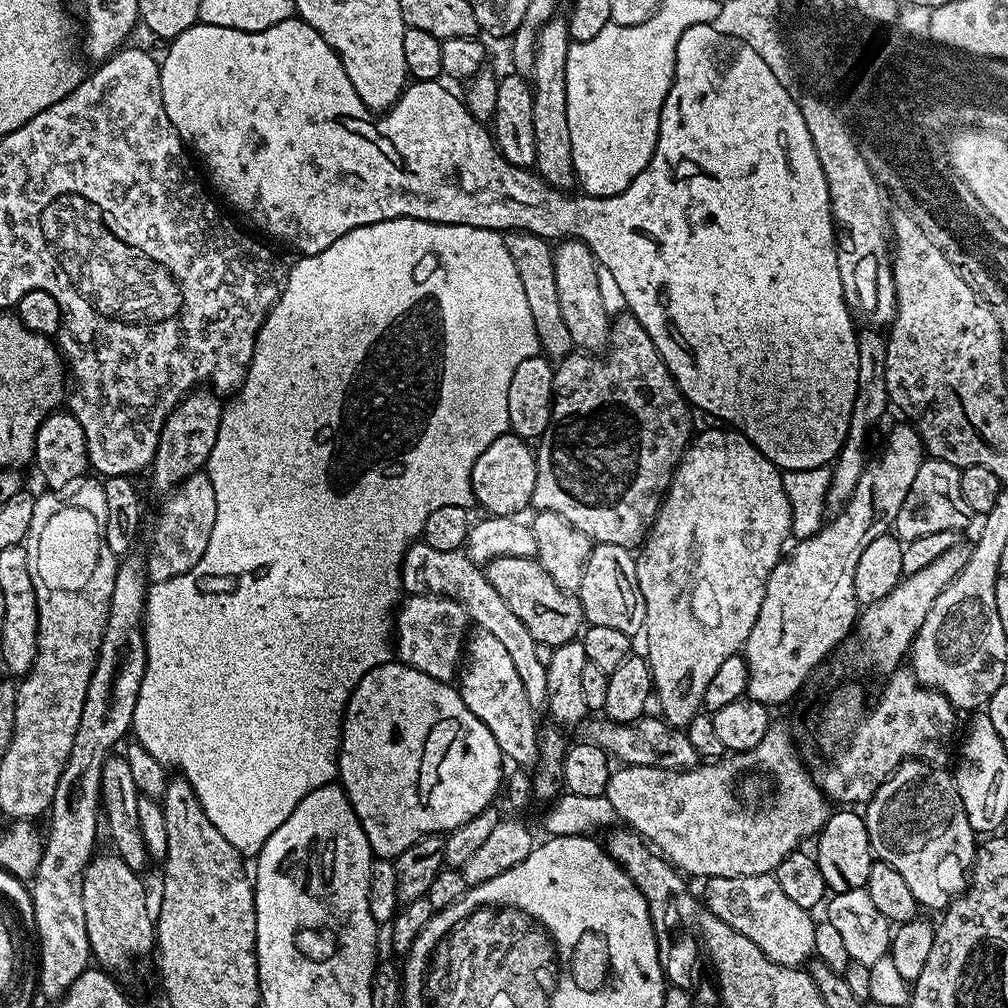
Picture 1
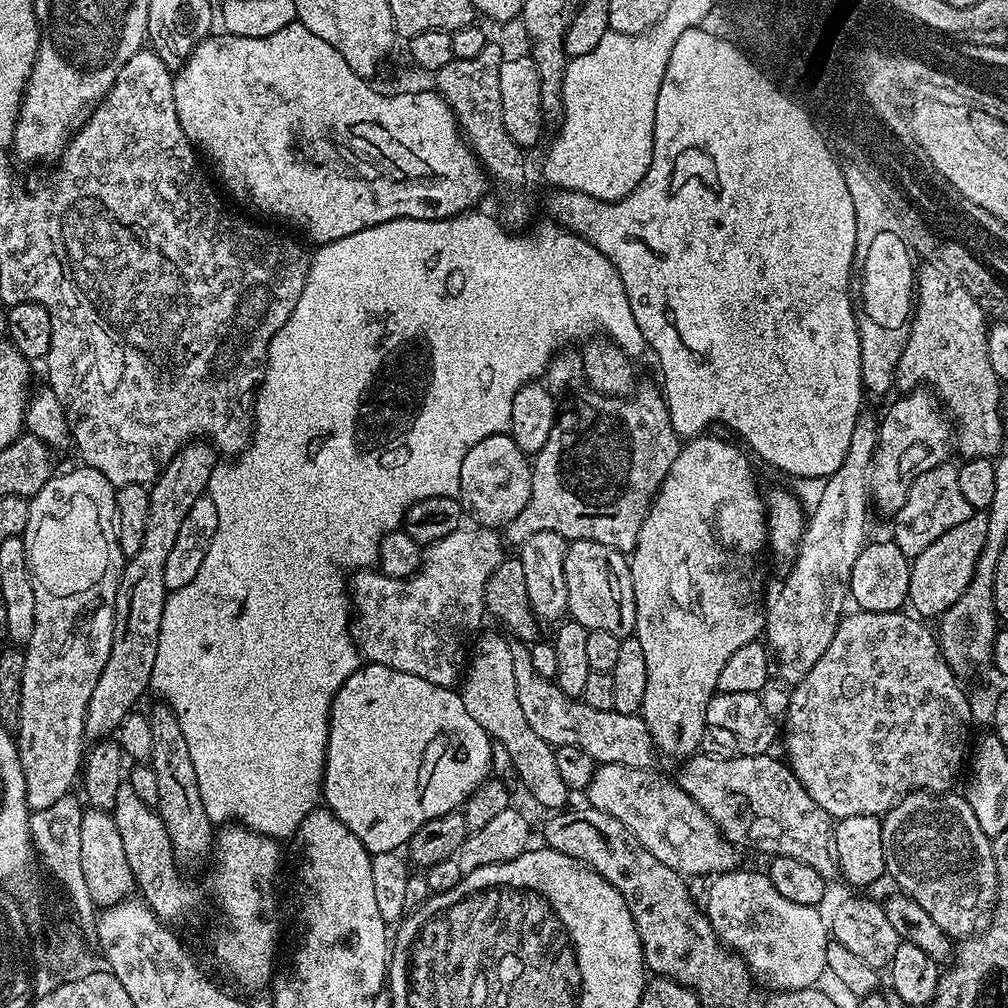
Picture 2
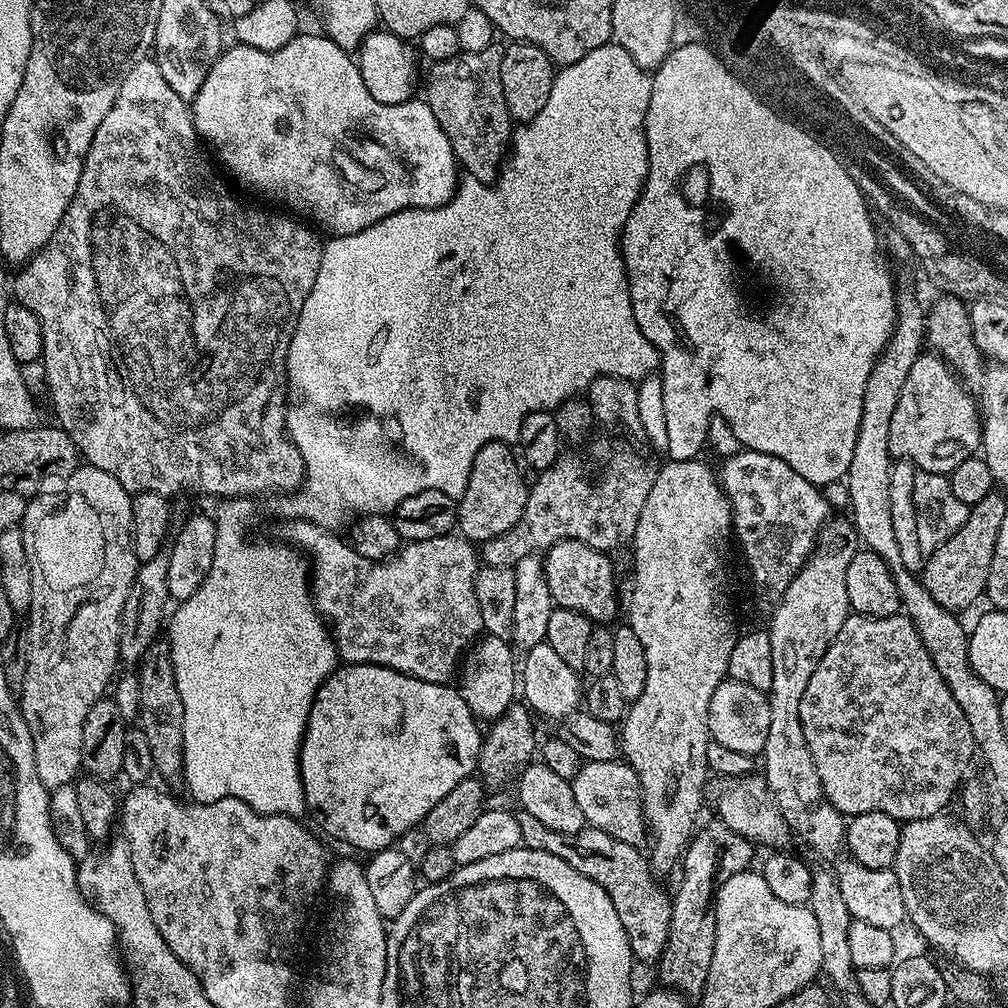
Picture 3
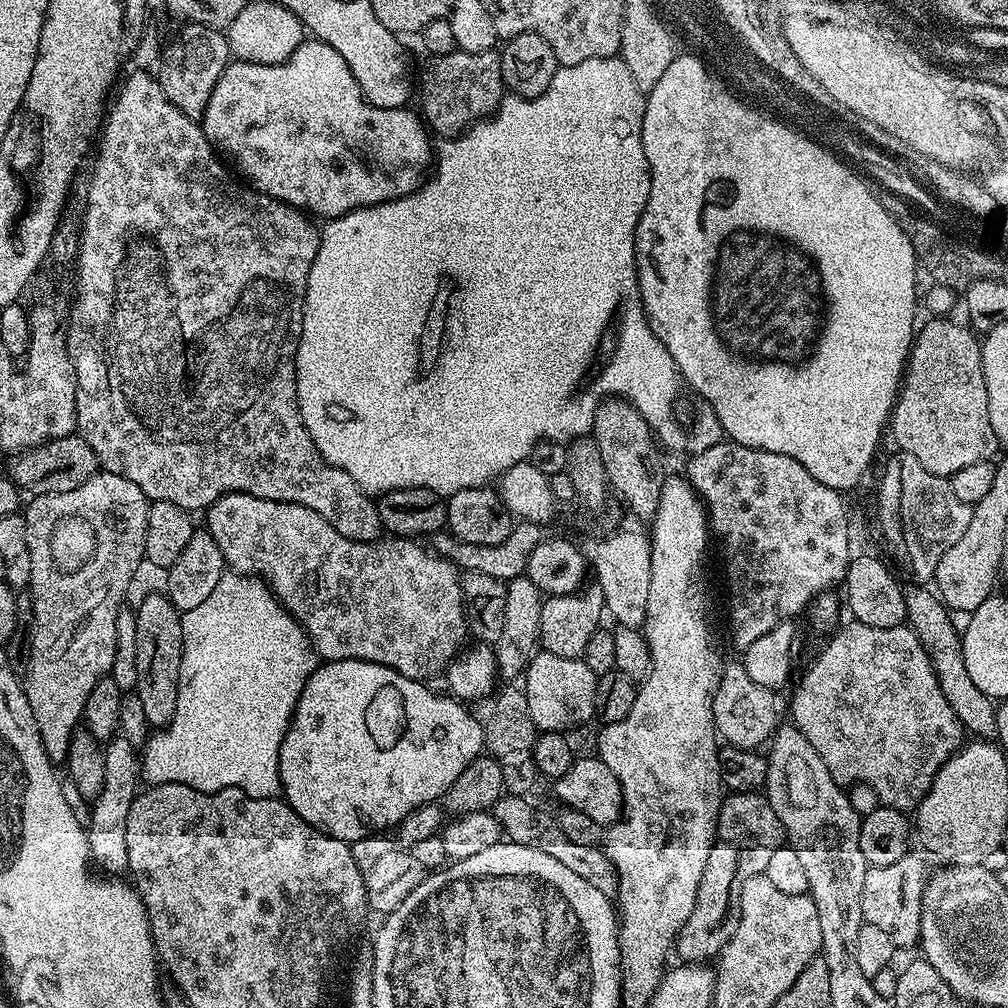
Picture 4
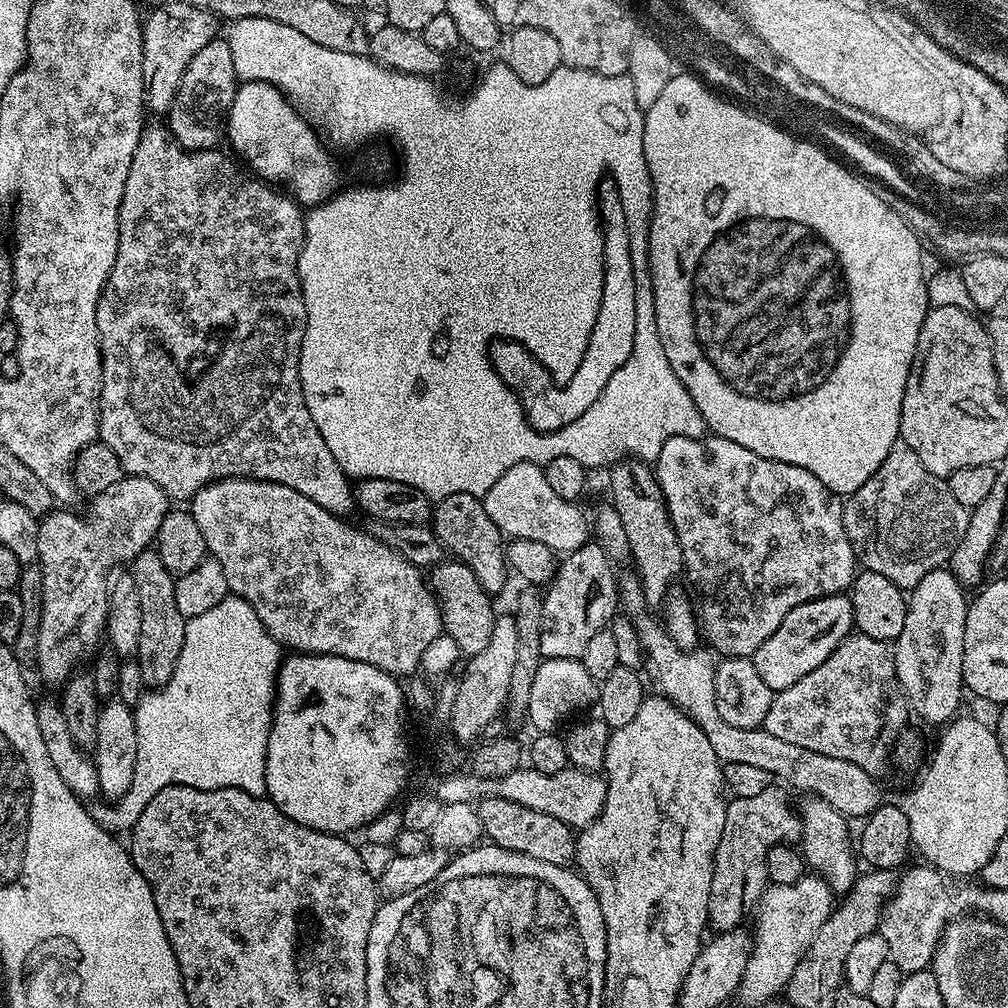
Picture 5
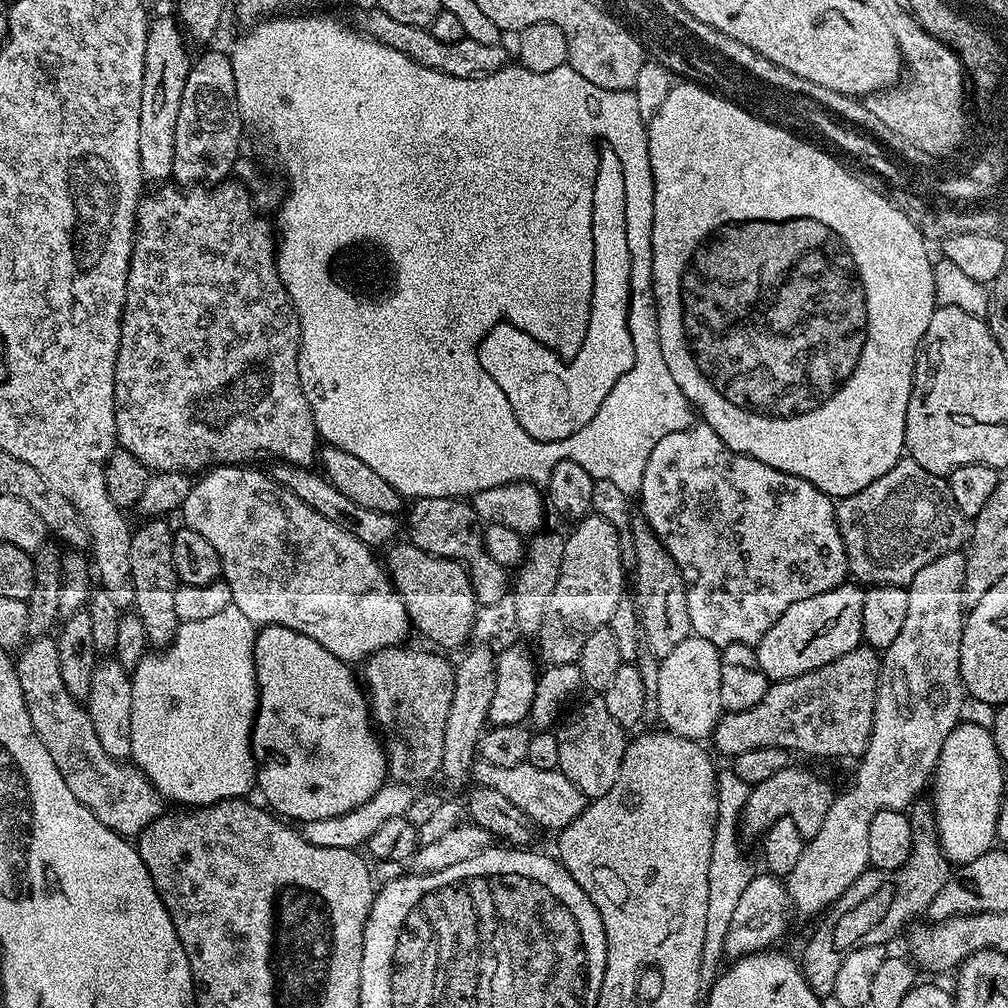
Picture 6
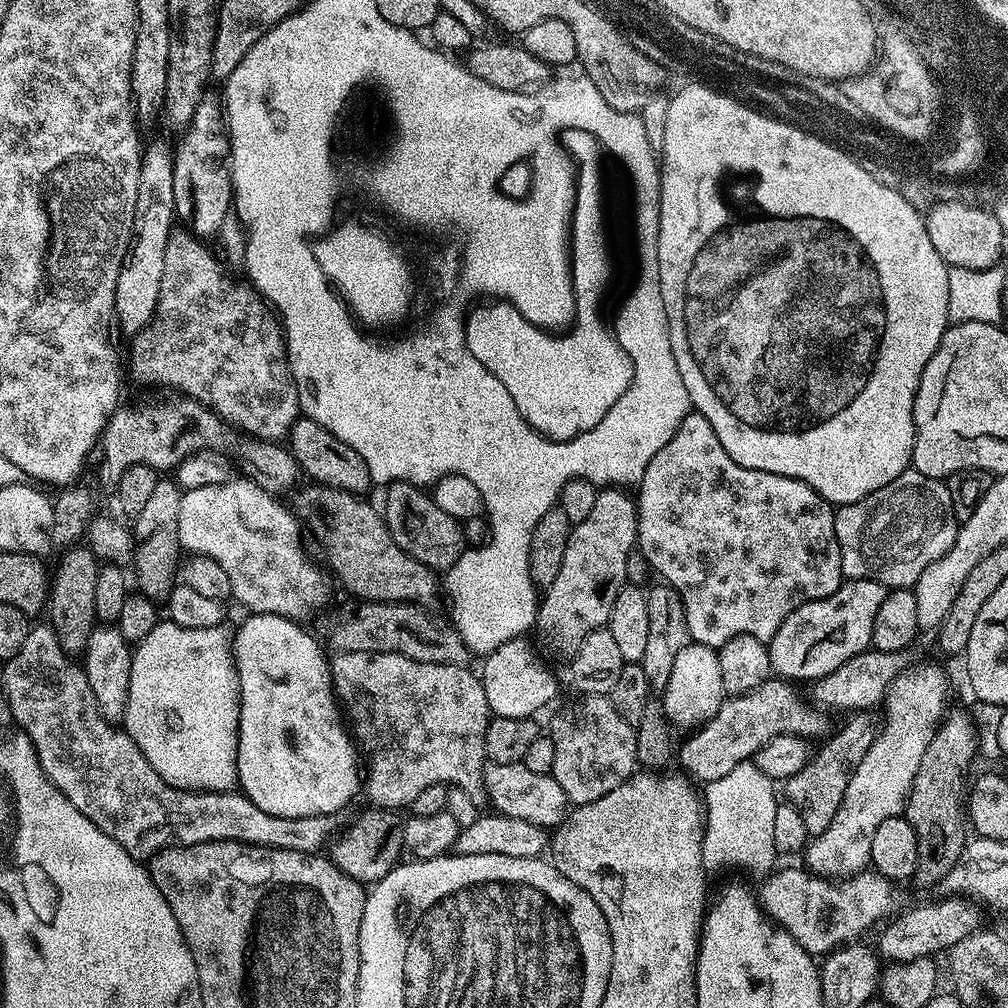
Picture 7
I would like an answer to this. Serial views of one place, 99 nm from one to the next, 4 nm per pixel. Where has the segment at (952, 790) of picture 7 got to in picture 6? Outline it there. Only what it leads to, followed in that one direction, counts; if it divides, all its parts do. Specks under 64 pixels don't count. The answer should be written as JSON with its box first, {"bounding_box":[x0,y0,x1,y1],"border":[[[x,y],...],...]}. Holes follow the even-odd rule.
{"bounding_box":[799,798,950,998],"border":[[[920,798],[907,809],[908,828],[912,831],[912,842],[908,853],[908,861],[900,868],[869,867],[862,873],[849,888],[844,891],[832,904],[831,908],[823,913],[820,925],[812,932],[812,937],[804,944],[804,957],[799,957],[800,969],[804,972],[806,982],[810,990],[821,998],[832,996],[834,981],[838,978],[838,969],[842,962],[846,962],[846,954],[858,950],[862,946],[874,946],[875,944],[887,945],[916,915],[927,913],[928,908],[934,902],[938,890],[946,886],[950,875],[950,863],[947,857],[940,851],[939,830],[936,828],[935,810],[927,799]]]}

